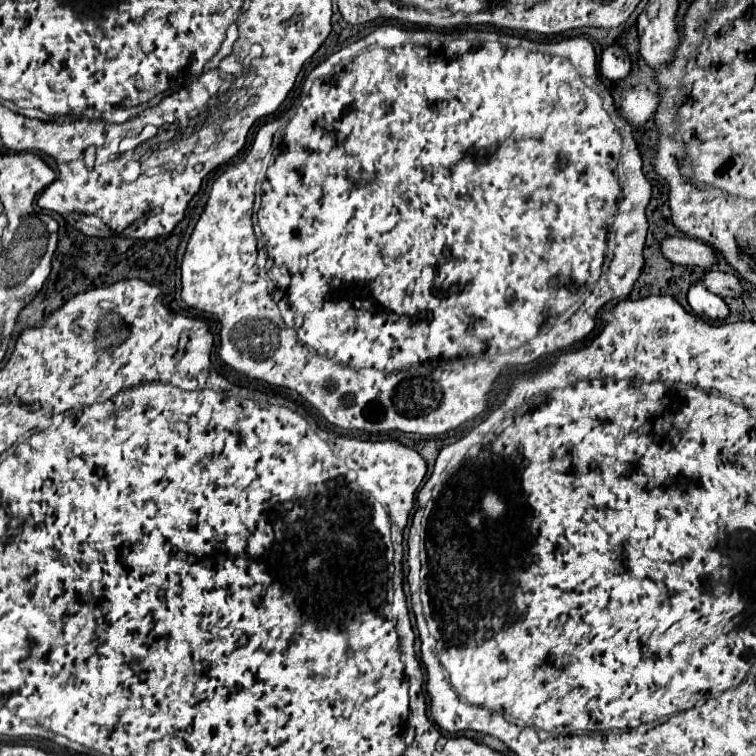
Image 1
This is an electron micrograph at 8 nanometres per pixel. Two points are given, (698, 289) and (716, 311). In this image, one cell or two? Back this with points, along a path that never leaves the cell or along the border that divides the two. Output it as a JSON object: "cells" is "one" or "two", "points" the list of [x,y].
{"cells":"one","points":[[715,307]]}

